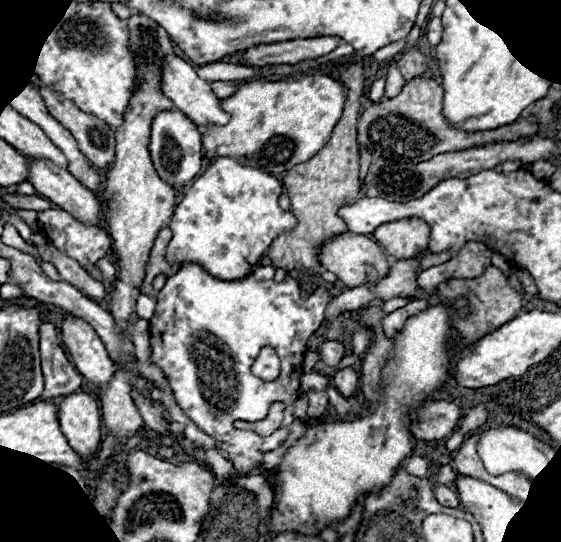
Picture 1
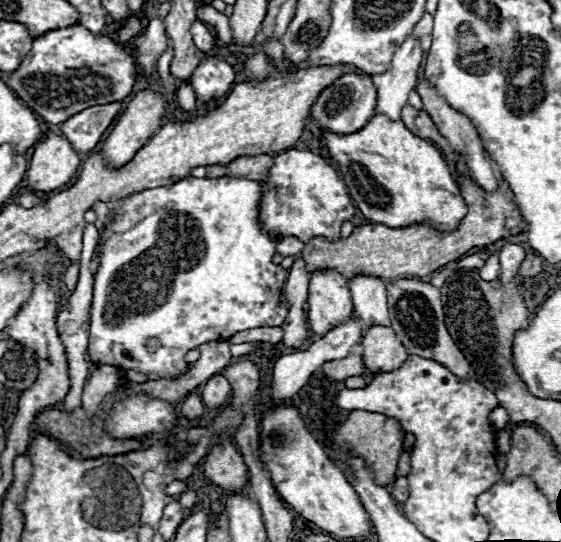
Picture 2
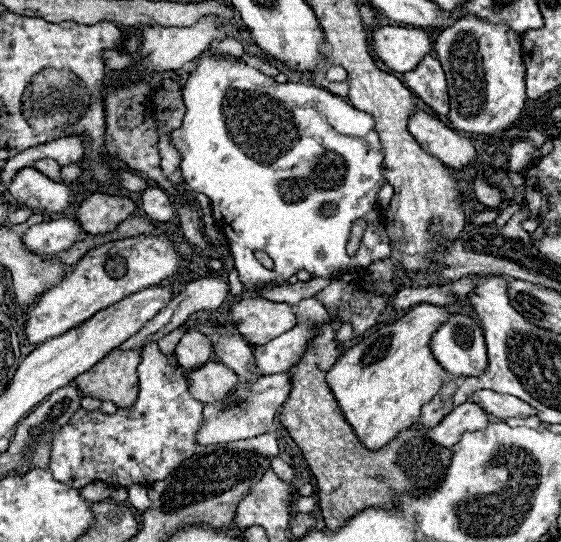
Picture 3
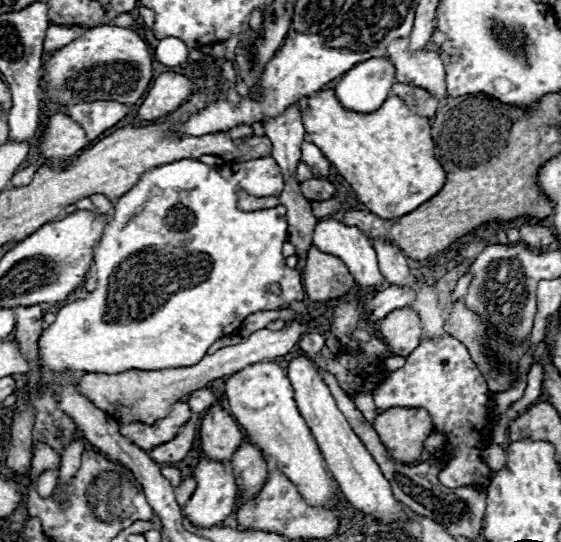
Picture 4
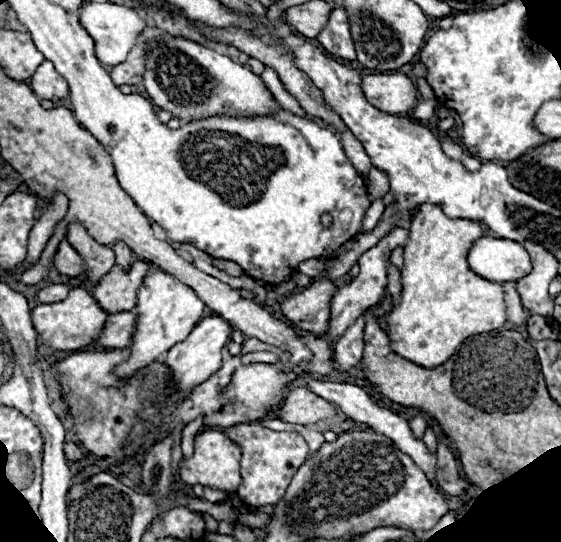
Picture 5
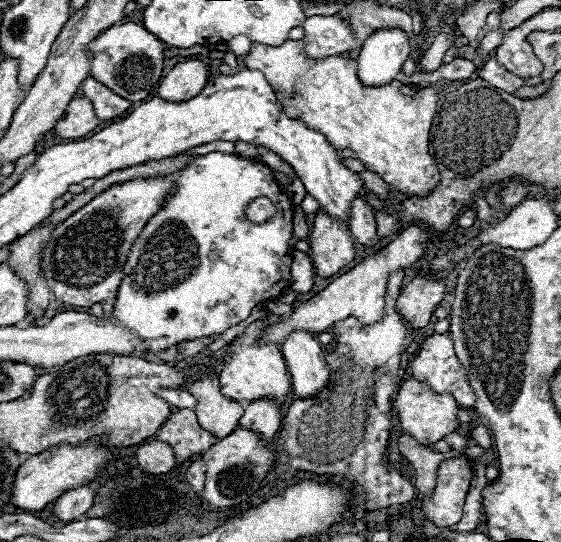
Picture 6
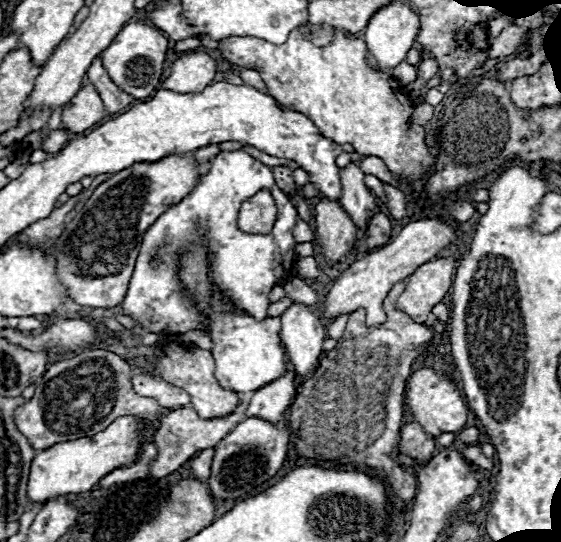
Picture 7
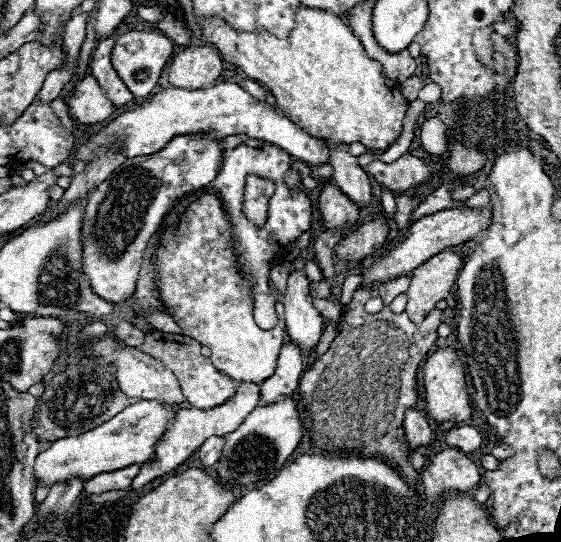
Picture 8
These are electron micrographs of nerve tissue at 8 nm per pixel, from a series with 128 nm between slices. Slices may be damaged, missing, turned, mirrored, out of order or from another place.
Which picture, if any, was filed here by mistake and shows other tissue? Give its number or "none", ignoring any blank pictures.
none

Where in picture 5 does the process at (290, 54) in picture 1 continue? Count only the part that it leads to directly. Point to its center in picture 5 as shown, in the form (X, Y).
(532, 289)

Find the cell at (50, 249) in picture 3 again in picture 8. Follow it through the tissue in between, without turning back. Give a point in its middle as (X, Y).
(282, 385)

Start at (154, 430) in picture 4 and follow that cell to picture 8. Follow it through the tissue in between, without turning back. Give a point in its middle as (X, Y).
(191, 427)

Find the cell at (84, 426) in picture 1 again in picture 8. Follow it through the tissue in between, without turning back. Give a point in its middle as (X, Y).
(89, 105)

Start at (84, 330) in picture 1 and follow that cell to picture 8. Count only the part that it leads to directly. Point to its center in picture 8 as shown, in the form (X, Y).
(196, 68)

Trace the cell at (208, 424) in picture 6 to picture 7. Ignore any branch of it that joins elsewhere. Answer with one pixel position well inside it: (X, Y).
(193, 369)

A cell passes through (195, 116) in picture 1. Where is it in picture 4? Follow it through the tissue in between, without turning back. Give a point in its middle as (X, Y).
(426, 12)

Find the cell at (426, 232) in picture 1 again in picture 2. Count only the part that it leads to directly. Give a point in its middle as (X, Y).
(382, 352)

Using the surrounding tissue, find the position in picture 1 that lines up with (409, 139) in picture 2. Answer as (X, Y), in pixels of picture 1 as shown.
(232, 93)

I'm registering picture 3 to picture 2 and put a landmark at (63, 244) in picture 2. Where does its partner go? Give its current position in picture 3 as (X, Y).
(308, 54)

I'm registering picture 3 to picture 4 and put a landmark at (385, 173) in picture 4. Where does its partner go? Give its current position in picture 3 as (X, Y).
(378, 376)

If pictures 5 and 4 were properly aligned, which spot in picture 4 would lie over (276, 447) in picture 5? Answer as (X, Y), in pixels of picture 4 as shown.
(433, 359)

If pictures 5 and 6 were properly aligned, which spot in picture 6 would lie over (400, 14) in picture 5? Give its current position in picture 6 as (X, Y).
(112, 43)

